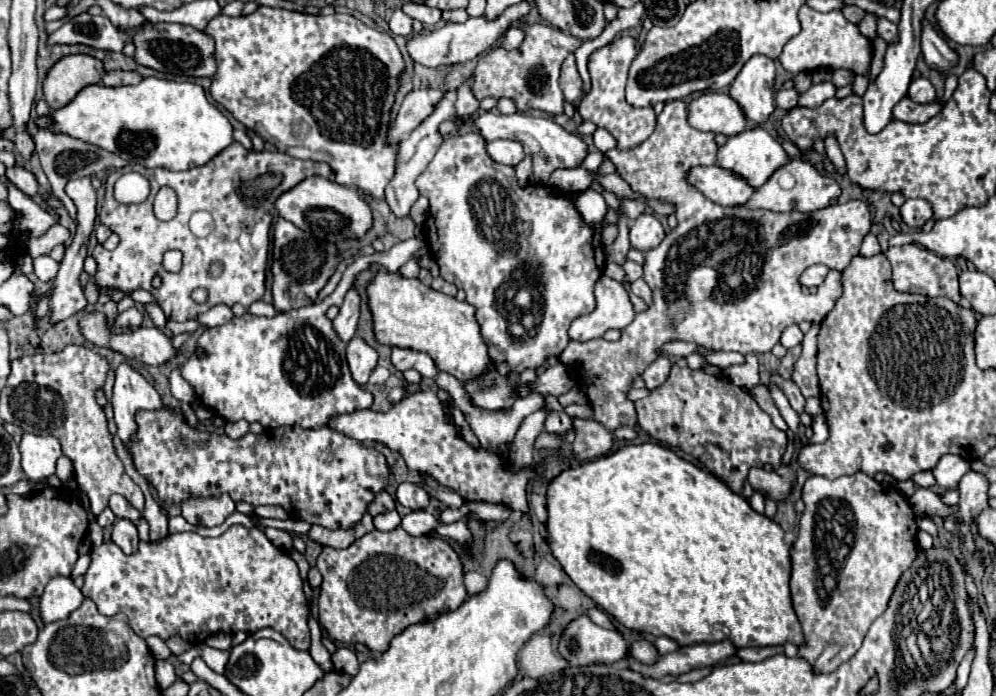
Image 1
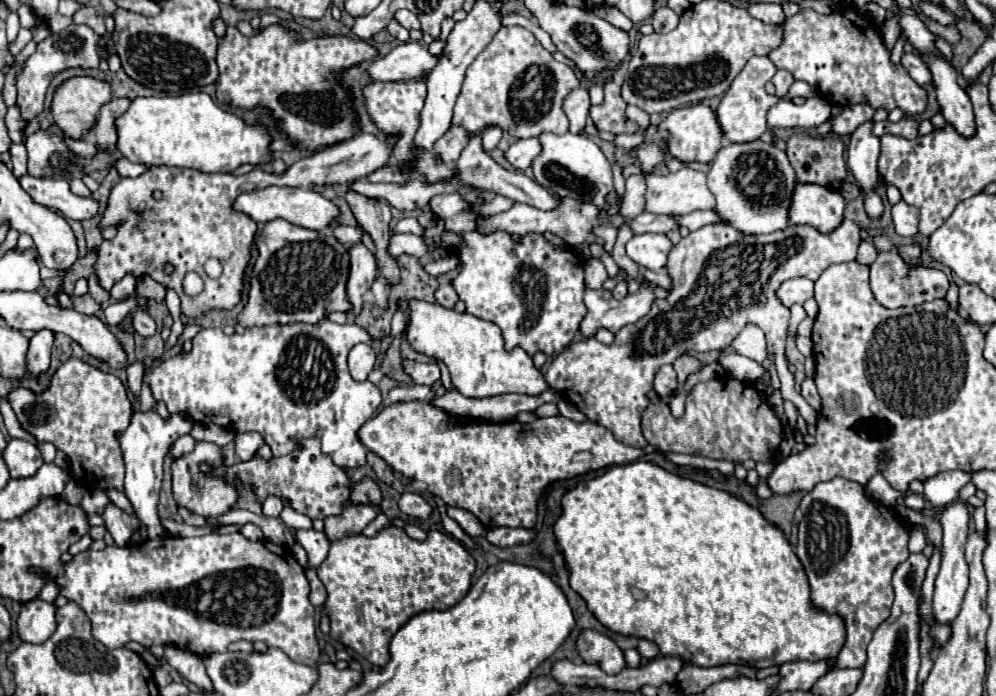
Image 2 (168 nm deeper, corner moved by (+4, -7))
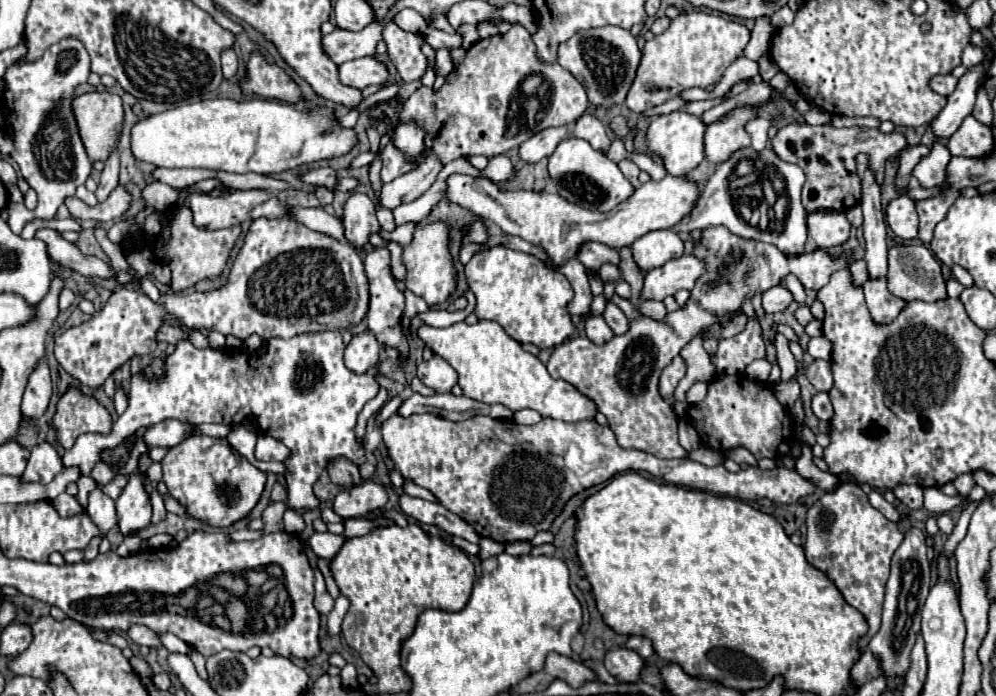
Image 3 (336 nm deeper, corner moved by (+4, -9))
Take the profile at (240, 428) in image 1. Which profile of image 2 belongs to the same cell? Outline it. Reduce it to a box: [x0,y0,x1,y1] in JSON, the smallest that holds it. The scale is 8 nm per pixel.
[235,431,265,461]

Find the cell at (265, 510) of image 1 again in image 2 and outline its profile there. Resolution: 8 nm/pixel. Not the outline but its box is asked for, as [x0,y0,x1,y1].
[263,497,283,517]

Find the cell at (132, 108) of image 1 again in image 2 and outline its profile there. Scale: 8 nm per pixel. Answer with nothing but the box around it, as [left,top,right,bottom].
[115,93,269,173]

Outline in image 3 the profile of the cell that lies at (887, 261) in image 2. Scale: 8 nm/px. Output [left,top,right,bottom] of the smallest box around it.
[863,279,905,325]

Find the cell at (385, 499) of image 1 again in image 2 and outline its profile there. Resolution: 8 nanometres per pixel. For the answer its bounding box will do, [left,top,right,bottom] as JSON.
[351,479,381,505]

